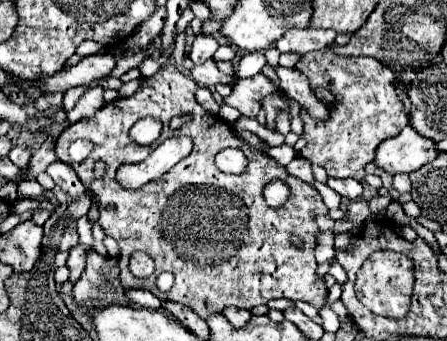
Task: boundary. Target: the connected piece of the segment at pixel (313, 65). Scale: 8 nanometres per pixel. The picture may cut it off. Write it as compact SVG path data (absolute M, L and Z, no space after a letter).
M330 47L312 51L300 57L296 69L304 73L310 87L330 87L336 97L336 107L330 111L330 121L322 123L302 111L306 147L300 151L312 165L326 169L328 177L364 179L364 167L374 161L376 149L382 141L398 135L408 125L408 115L396 91L394 71L372 57L342 57Z

